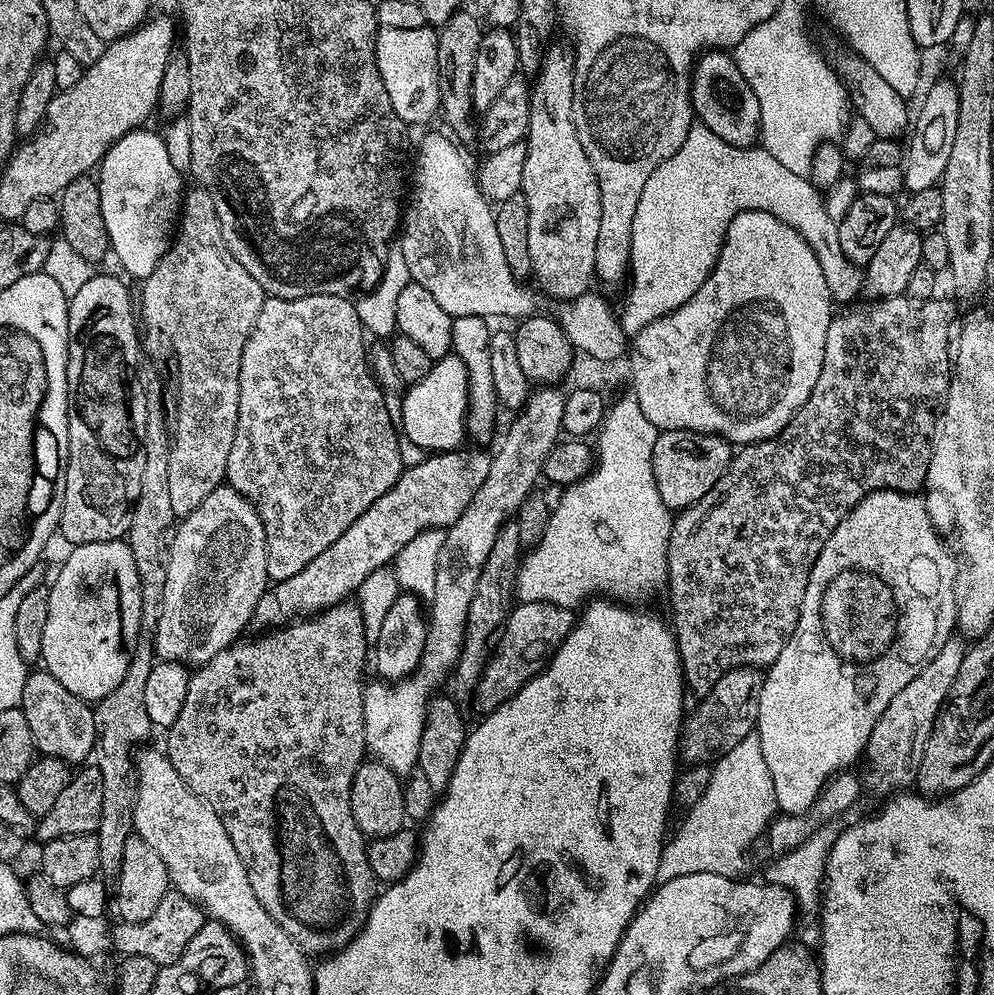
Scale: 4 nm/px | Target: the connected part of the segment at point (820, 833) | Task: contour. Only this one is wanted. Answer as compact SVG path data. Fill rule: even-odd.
M829 822L820 825L812 832L810 838L802 842L797 848L779 855L766 870L765 881L770 884L785 888L796 897L799 913L794 929L795 937L801 943L809 943L819 933L820 905L822 903L822 888L824 882L825 863L829 858L829 852L837 840L840 828L837 823ZM812 939L812 940L811 940Z

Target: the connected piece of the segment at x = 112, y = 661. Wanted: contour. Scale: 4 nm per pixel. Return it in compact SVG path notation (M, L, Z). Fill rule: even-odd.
M124 540L77 544L69 552L72 553L65 558L64 565L61 566L60 573L56 576L56 581L50 584L48 588L50 611L46 617L46 630L42 630L40 660L42 661L43 667L50 674L54 674L54 678L58 678L58 682L62 682L62 686L66 686L66 690L70 690L70 694L74 694L78 698L89 702L95 702L106 698L106 694L110 694L110 690L114 690L114 686L118 686L118 682L122 682L122 678L126 678L126 670L130 666L132 655L136 649L138 634L140 633L140 611L142 610L142 594L140 593L140 583L138 582L138 566L134 566L134 554Z

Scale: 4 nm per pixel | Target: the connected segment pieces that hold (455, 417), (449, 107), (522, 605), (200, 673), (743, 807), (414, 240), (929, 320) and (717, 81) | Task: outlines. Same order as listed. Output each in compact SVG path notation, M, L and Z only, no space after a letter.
M449 354L435 361L429 373L413 383L403 396L398 424L404 438L414 442L414 445L428 454L455 452L465 443L468 423L468 371L456 355Z
M458 10L445 24L438 28L438 86L440 87L440 112L442 120L452 127L451 135L457 141L475 141L478 128L472 125L472 83L474 82L474 62L478 59L478 46L482 42L485 29L465 10Z
M520 602L508 614L508 619L498 633L486 666L470 697L470 703L480 714L493 712L502 702L514 698L526 682L530 682L547 666L552 656L570 634L574 623L573 609L550 602Z
M352 602L335 604L315 616L293 620L282 628L273 628L263 634L256 634L253 640L247 638L222 649L214 658L199 665L192 672L190 690L186 690L186 703L182 706L174 724L166 729L168 748L166 755L174 770L190 786L198 798L202 798L222 818L222 826L226 826L226 834L230 842L234 842L234 850L238 850L238 858L242 858L242 866L246 866L246 874L250 878L250 886L254 886L254 894L258 902L294 938L294 942L304 949L305 953L320 952L332 954L342 948L364 925L372 902L378 895L378 881L370 870L368 861L368 844L361 832L358 822L354 822L354 814L350 810L350 786L354 782L354 774L358 766L366 759L364 746L364 659L370 656L370 641L364 633L364 623L359 607Z
M755 734L747 736L734 750L730 750L711 765L712 777L705 793L696 805L687 809L684 821L676 832L676 837L669 839L662 850L662 858L658 862L657 881L682 878L682 874L722 874L740 878L748 868L748 847L756 839L763 837L768 825L777 815L778 809L774 798L774 778L770 778L770 766L766 766L766 758L762 758L762 746Z
M447 135L428 136L416 152L416 173L411 173L410 193L402 216L398 246L415 283L426 286L438 306L453 318L474 314L485 318L516 316L527 318L537 311L535 287L527 288L521 277L513 276L498 239L498 226L493 205L480 190L473 169L468 169L464 156Z
M908 295L891 296L885 300L873 299L868 304L857 303L855 306L845 307L843 310L837 311L833 315L830 326L826 330L826 350L822 358L822 374L818 374L818 382L814 382L814 390L810 390L810 398L806 398L806 402L794 414L794 418L788 425L779 432L776 436L771 436L769 440L759 440L756 444L745 444L733 455L730 466L722 474L722 478L718 478L718 482L714 482L714 486L706 494L702 494L702 498L698 498L698 502L694 502L689 508L683 509L673 519L672 529L670 530L670 542L668 543L668 579L666 581L666 589L668 588L668 604L672 607L672 620L670 619L671 627L674 629L676 645L680 651L680 665L684 671L684 682L689 693L694 694L693 697L699 698L710 694L710 690L714 686L714 682L718 682L718 678L722 678L722 674L726 674L735 668L759 668L767 669L778 658L778 654L782 654L782 646L786 646L786 642L790 638L790 634L794 634L794 630L798 626L798 618L802 610L802 598L806 598L806 582L810 578L810 570L814 566L814 562L818 558L818 554L822 550L822 546L826 546L826 542L830 538L830 534L834 534L836 527L848 517L854 506L858 506L858 502L862 502L870 495L871 492L910 492L915 493L917 490L925 487L928 478L928 467L930 466L930 454L932 453L932 435L936 429L936 421L938 413L944 403L944 399L948 396L948 383L952 381L952 365L953 357L950 355L950 344L948 348L948 323L951 322L952 304L951 299L938 300L939 298L931 298L929 300L912 300Z
M709 50L697 59L692 69L692 111L722 142L739 148L753 147L760 139L760 107L750 82L742 78L735 59L727 51Z

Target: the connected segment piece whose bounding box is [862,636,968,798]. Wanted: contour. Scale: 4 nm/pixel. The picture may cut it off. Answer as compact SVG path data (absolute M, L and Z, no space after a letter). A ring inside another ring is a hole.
M961 637L948 639L938 654L924 664L913 681L894 696L886 710L882 710L882 718L878 718L862 757L862 788L865 793L873 792L879 798L888 798L915 785L918 766L922 766L924 743L930 738L936 715L961 672L967 649Z

